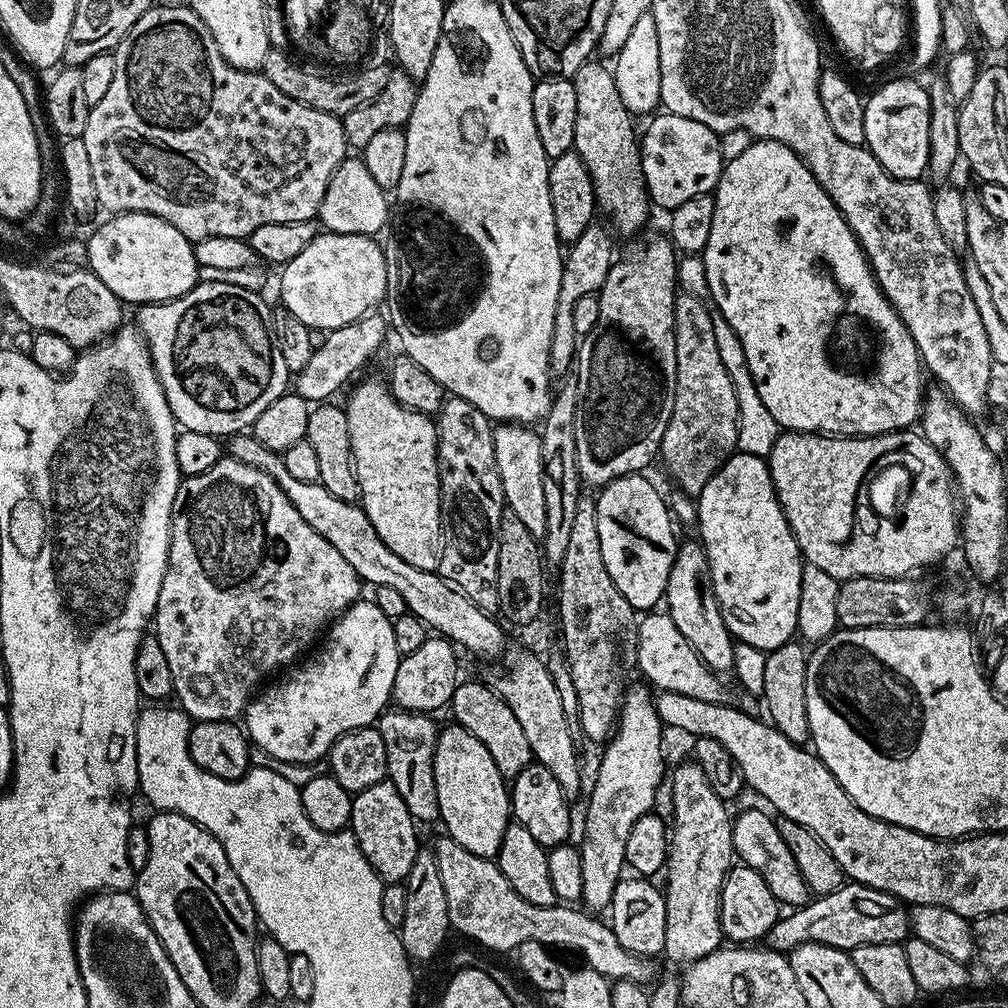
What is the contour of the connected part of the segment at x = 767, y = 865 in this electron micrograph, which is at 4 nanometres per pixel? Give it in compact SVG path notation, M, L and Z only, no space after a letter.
M763 807L761 808L748 808L745 812L735 813L732 822L735 855L741 865L753 868L762 876L763 881L774 894L774 898L781 905L807 904L810 893L798 870L798 862L794 862L794 854L790 854L790 846L786 846L786 842L782 842L782 834L778 834L776 820Z

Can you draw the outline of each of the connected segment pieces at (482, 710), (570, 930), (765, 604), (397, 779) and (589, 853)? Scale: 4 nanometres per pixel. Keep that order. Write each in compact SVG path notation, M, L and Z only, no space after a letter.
M476 680L457 683L450 712L453 712L455 723L465 728L486 750L490 750L490 758L494 758L494 766L506 778L514 778L528 764L533 763L534 757L530 750L530 742L526 742L526 730L522 730L522 722L514 718L514 710L506 706L504 699L497 694L495 687L479 684Z
M440 834L436 840L436 848L434 847L434 855L436 857L436 865L438 866L438 875L442 878L442 886L446 889L446 906L448 907L448 922L453 929L456 928L464 936L469 936L476 944L481 944L484 948L493 948L496 952L511 953L522 942L542 942L548 945L549 949L557 950L556 948L569 948L572 952L577 952L581 956L583 963L587 967L598 970L598 974L602 974L609 982L616 980L632 980L634 983L644 986L647 985L647 980L652 976L653 961L646 956L635 956L630 950L626 950L618 938L614 934L614 930L607 923L604 924L595 915L589 914L587 911L581 910L576 906L565 906L563 903L557 902L550 906L534 906L534 902L526 902L526 898L522 898L522 894L518 894L514 890L514 886L510 886L510 882L506 882L506 878L502 874L502 870L496 865L495 859L487 856L479 856L478 854L470 854L470 850L466 850L466 846L458 846L458 842L454 842L454 838L447 834Z
M737 451L710 477L698 497L698 509L698 536L704 545L704 553L708 555L712 589L722 610L722 618L733 637L741 645L761 648L764 654L789 643L798 632L796 623L802 557L784 511L776 501L767 459Z
M388 710L378 721L382 742L386 742L387 779L398 786L398 794L402 794L406 810L410 810L412 819L417 822L440 820L438 790L434 786L434 750L438 724L432 720L435 719L431 715L422 712Z
M633 683L631 687L625 691L623 700L620 701L620 715L616 721L616 727L610 737L610 739L603 745L604 757L600 760L600 765L596 768L596 781L592 784L592 793L588 796L588 809L584 812L584 837L578 840L578 847L580 849L580 857L582 858L582 894L580 900L582 901L585 909L591 910L593 913L600 914L600 911L607 909L612 903L614 898L614 890L619 886L622 879L622 873L625 871L626 865L624 859L626 858L626 842L630 839L630 830L634 826L634 822L638 822L638 818L642 818L647 812L653 811L657 806L656 804L656 791L660 788L666 780L666 770L664 774L664 736L662 731L662 725L658 714L656 713L656 702L654 699L654 692L651 687L645 686L643 683Z

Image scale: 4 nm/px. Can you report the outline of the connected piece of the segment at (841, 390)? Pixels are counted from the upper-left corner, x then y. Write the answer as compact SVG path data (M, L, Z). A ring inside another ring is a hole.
M753 139L752 144L746 146L742 154L738 154L738 158L725 163L714 195L714 223L710 226L710 238L702 253L706 278L710 282L710 294L714 294L714 304L718 306L726 322L730 322L734 334L738 334L746 366L758 390L758 398L762 398L766 410L770 410L774 422L778 422L781 429L789 432L818 432L830 436L882 436L886 432L911 429L922 415L922 403L926 395L926 386L922 384L926 369L918 346L910 330L896 313L896 307L876 281L876 273L872 271L864 249L850 230L846 218L814 178L812 171L804 165L798 153L777 140Z

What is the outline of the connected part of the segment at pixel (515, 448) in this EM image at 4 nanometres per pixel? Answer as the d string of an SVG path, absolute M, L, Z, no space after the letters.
M502 422L493 427L494 458L507 509L526 525L526 530L537 539L543 539L546 530L546 496L543 493L544 464L541 462L539 433L518 422Z

